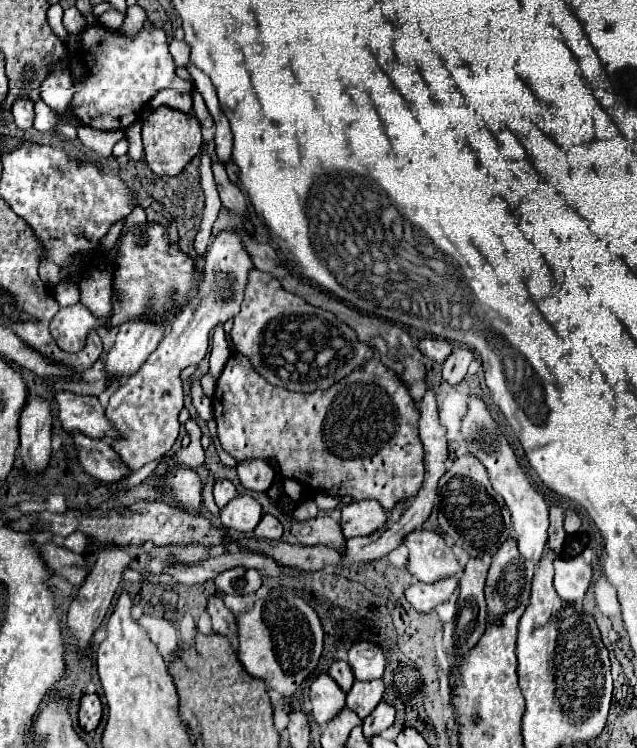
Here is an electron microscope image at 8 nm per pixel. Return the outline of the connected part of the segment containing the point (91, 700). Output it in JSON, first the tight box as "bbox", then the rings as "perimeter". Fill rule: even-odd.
{"bbox":[78,696,102,732],"perimeter":[[[82,696],[80,700],[80,712],[78,712],[78,718],[80,718],[80,726],[90,732],[90,730],[96,730],[96,726],[100,724],[102,720],[102,702],[96,696]]]}

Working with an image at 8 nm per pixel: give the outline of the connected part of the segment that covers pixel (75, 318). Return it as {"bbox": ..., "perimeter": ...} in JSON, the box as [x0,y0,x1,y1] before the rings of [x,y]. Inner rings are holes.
{"bbox":[50,302,104,352],"perimeter":[[[80,302],[74,304],[74,306],[68,306],[68,308],[60,308],[60,312],[52,318],[52,324],[50,324],[52,338],[66,352],[78,352],[78,350],[82,350],[86,334],[92,328],[100,330],[104,326]]]}

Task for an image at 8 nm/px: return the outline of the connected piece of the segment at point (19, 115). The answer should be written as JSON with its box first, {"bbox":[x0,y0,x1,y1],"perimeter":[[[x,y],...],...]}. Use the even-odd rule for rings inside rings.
{"bbox":[12,96,34,130],"perimeter":[[[20,96],[12,104],[12,114],[14,114],[14,122],[16,122],[18,128],[30,130],[32,122],[34,122],[34,102],[30,102],[24,96]]]}

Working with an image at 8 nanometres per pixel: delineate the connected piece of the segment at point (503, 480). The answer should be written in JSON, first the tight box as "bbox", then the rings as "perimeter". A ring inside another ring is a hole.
{"bbox":[460,392,548,562],"perimeter":[[[470,392],[470,396],[468,396],[468,412],[462,418],[460,432],[462,432],[462,438],[464,438],[470,454],[476,456],[486,466],[492,488],[504,498],[506,506],[512,512],[512,524],[514,524],[514,532],[518,538],[520,554],[538,562],[542,558],[542,554],[546,550],[546,542],[548,542],[548,534],[546,534],[548,532],[548,504],[528,482],[504,432],[500,430],[498,422],[492,418],[492,412],[488,410],[484,400],[476,392]]]}

